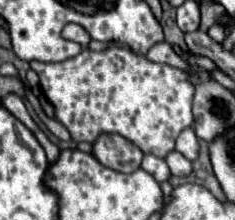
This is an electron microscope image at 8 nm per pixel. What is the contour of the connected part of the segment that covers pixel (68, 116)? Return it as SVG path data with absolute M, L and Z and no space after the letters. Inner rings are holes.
M109 46L101 52L83 48L75 58L57 64L33 60L31 68L39 76L39 86L45 98L53 104L55 120L69 130L75 142L93 144L101 134L121 134L123 138L139 146L143 154L165 158L169 152L175 150L175 140L181 134L181 130L193 124L193 114L191 114L193 86L189 84L187 74L169 64L157 64L147 60L145 56L137 56L129 48Z

